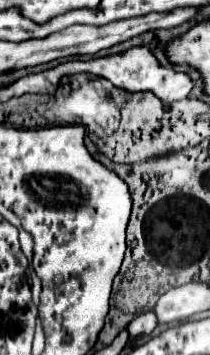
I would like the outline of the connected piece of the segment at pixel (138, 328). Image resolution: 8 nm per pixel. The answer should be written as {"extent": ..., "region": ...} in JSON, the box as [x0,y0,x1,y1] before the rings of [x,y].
{"extent":[127,312,157,338],"region":[[[145,312],[145,314],[139,314],[137,318],[133,318],[133,322],[127,326],[127,332],[131,338],[137,338],[141,334],[151,334],[157,326],[157,318],[153,312]]]}

